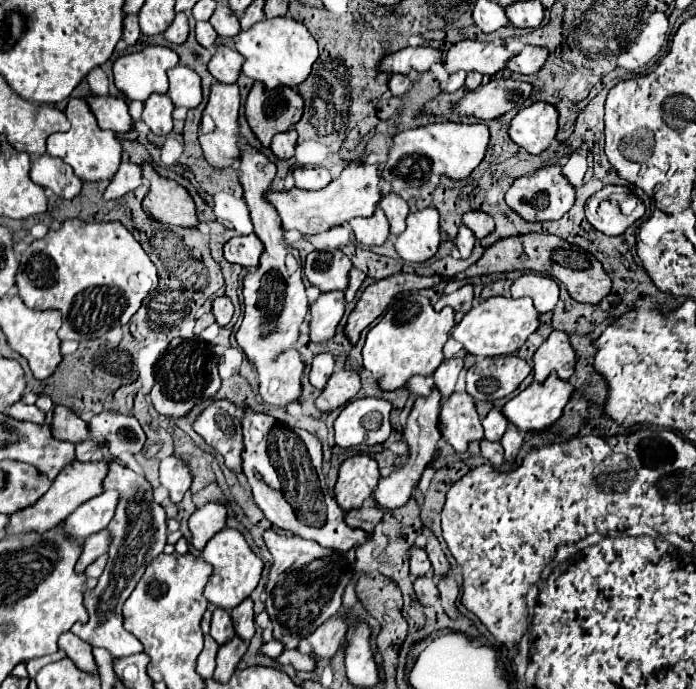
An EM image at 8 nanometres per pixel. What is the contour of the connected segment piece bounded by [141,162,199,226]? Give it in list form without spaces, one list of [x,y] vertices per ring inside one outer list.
[[[143,162],[143,176],[149,180],[149,192],[143,200],[143,210],[157,222],[171,226],[197,226],[195,204],[187,188],[161,176],[151,162]]]

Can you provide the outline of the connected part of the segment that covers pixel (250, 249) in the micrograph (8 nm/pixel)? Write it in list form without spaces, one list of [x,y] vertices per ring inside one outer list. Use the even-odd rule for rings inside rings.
[[[255,234],[235,236],[225,244],[225,258],[239,266],[259,266],[259,256],[263,252],[263,244]],[[241,262],[257,262],[257,264],[241,264]]]

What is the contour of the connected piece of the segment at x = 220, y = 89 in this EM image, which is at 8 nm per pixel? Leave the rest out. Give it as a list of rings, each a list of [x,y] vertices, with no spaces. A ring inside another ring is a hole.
[[[213,82],[211,96],[207,102],[207,108],[203,110],[201,126],[199,126],[199,142],[203,148],[203,154],[207,162],[215,168],[225,168],[235,164],[239,158],[239,124],[237,124],[237,112],[239,112],[239,86],[223,86],[221,82]]]

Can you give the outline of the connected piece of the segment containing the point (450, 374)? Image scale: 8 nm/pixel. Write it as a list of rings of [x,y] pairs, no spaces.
[[[451,358],[445,360],[433,374],[435,380],[435,388],[441,392],[441,400],[447,400],[447,396],[451,396],[455,392],[455,384],[457,384],[457,376],[463,368],[463,360],[461,358]]]

